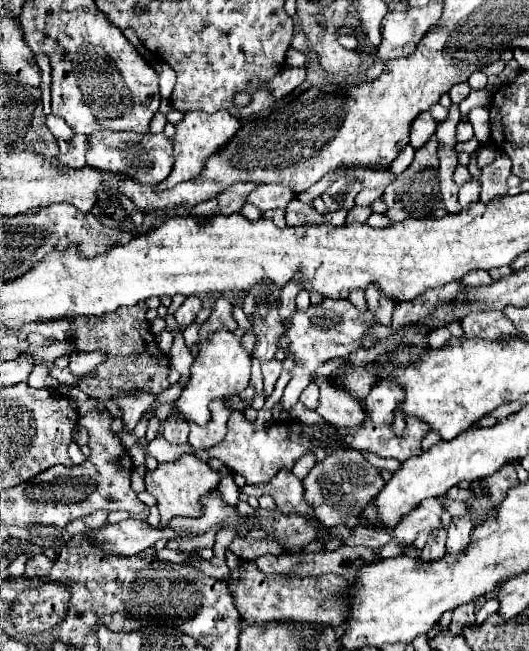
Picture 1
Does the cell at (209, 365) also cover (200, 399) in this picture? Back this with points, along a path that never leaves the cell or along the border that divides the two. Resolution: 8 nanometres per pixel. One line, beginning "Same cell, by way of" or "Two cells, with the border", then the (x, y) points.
Same cell, by way of (207, 382)

